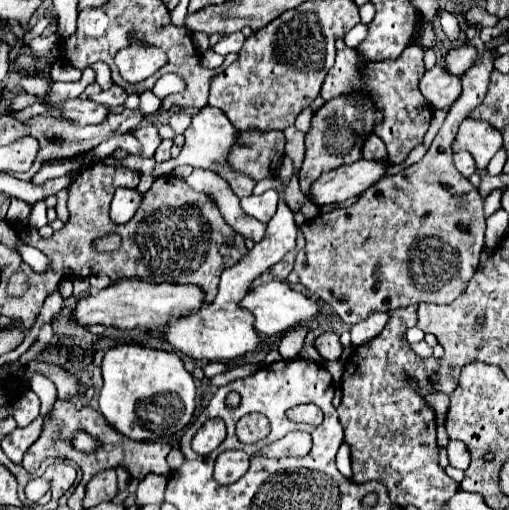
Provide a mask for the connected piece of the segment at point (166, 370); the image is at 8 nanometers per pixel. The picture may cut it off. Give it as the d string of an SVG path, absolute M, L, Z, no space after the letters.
M120 344L106 352L102 362L102 376L104 386L100 390L100 412L106 418L108 426L120 432L122 436L134 440L134 442L146 442L146 440L158 440L158 438L170 438L178 432L182 432L194 416L196 410L196 386L190 372L184 370L182 360L164 350L150 350L134 344Z

